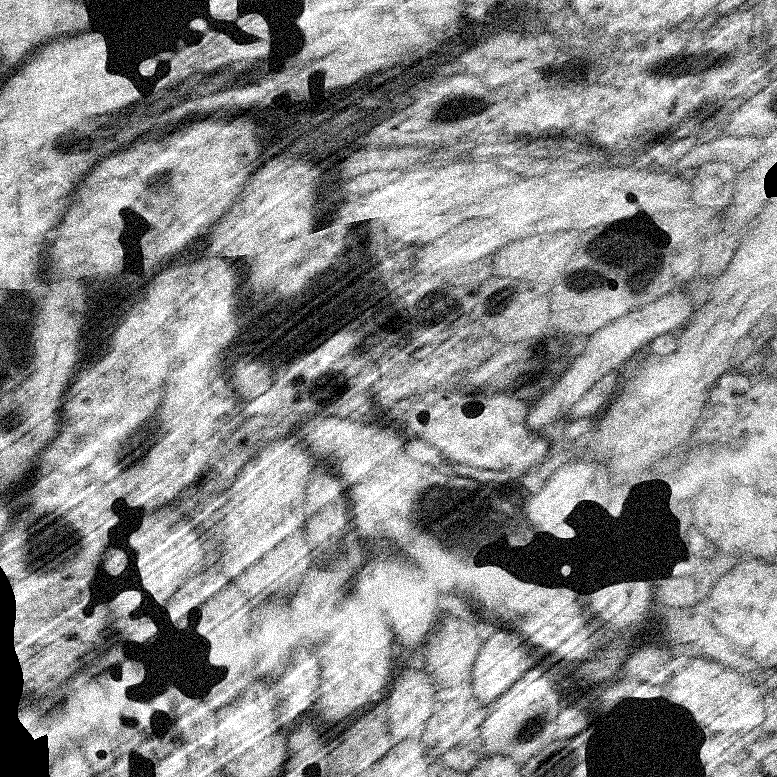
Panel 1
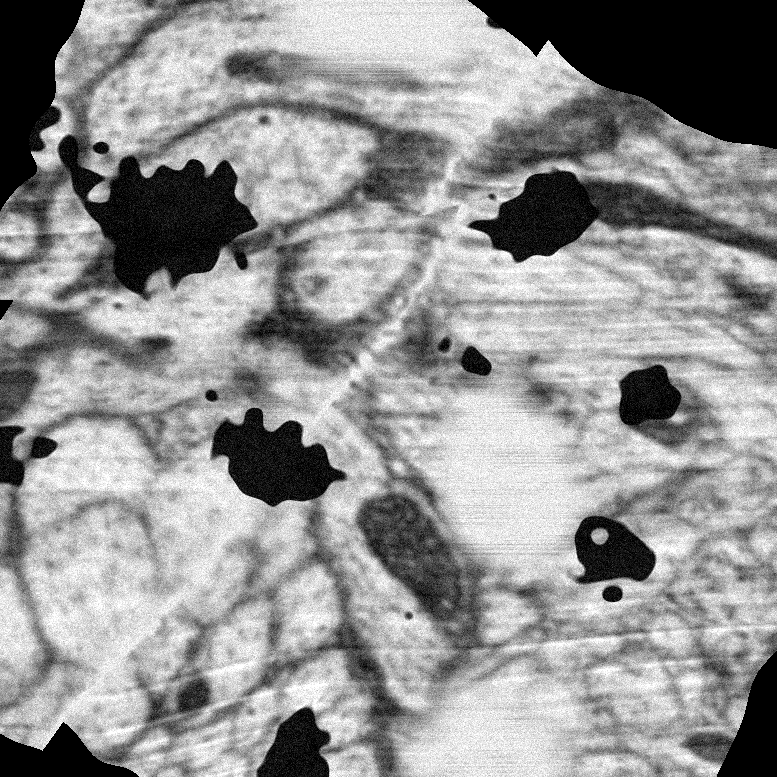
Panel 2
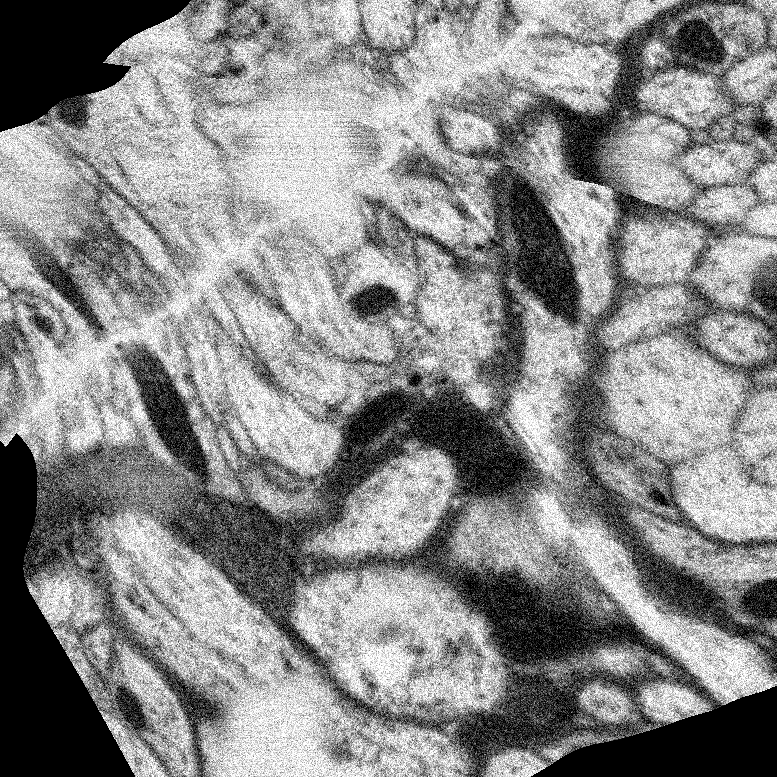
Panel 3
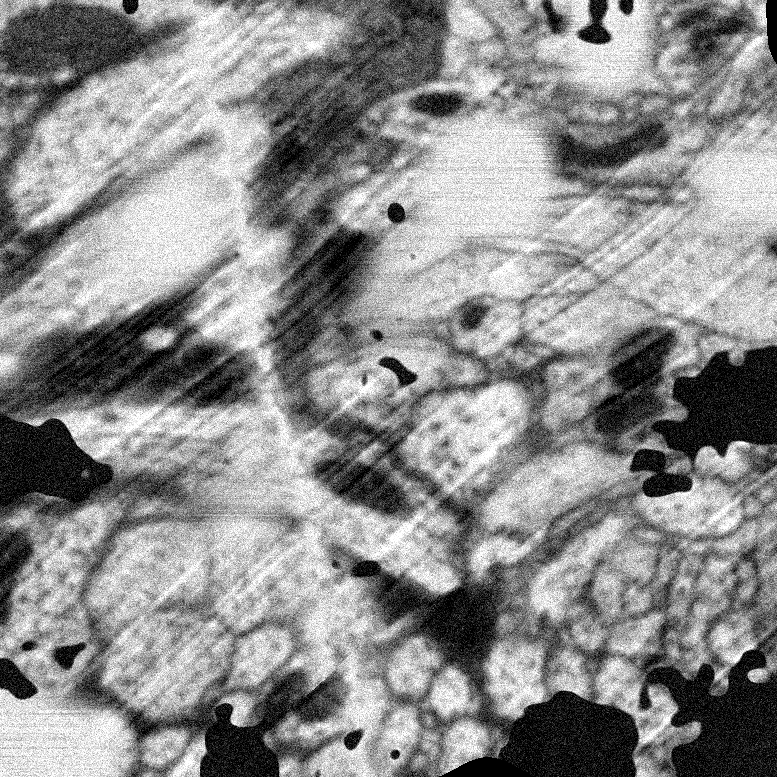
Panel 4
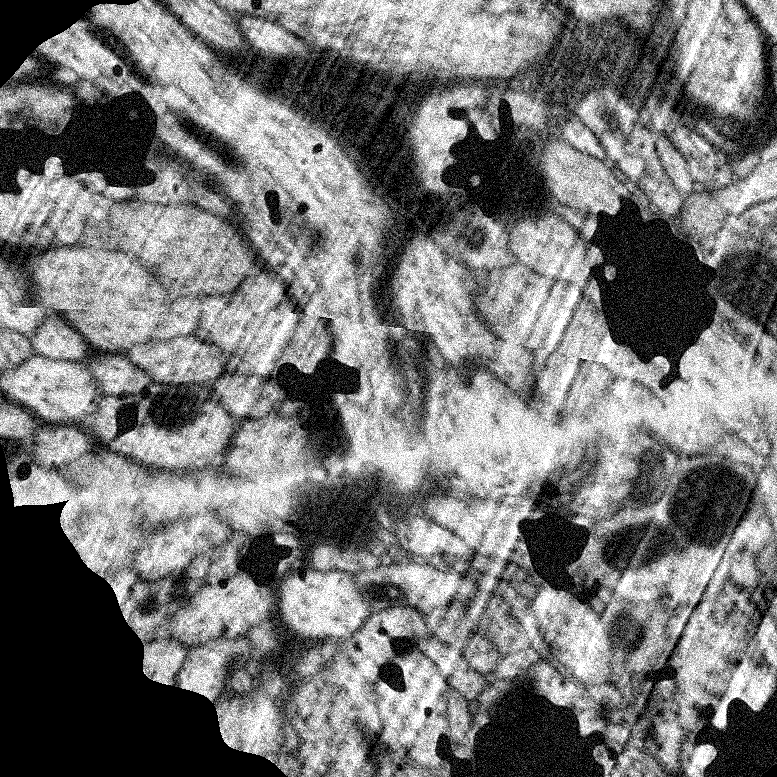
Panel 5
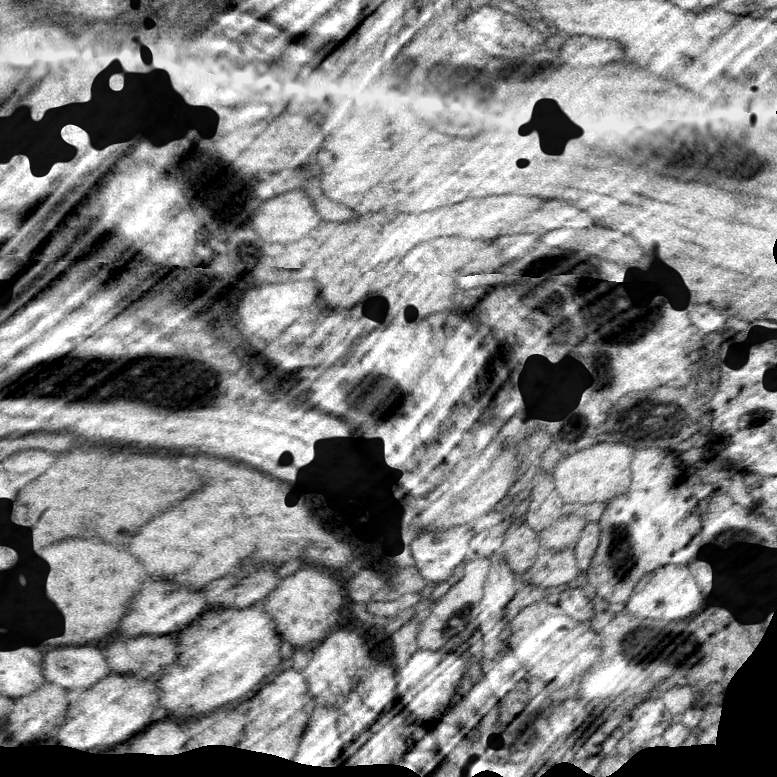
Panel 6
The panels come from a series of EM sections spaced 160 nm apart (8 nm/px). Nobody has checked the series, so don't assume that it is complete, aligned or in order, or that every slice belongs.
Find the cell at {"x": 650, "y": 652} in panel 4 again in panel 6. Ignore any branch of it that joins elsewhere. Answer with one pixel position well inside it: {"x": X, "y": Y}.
{"x": 525, "y": 595}

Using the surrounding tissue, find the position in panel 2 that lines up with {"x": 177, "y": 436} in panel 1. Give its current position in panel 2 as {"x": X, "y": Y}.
{"x": 185, "y": 364}

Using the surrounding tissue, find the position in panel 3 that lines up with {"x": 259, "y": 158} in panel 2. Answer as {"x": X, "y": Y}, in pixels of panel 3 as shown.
{"x": 376, "y": 654}

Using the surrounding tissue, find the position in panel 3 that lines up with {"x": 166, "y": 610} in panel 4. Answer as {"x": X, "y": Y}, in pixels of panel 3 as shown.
{"x": 775, "y": 462}

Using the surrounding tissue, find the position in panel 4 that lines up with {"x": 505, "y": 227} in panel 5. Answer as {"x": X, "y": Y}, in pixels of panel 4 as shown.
{"x": 342, "y": 290}

